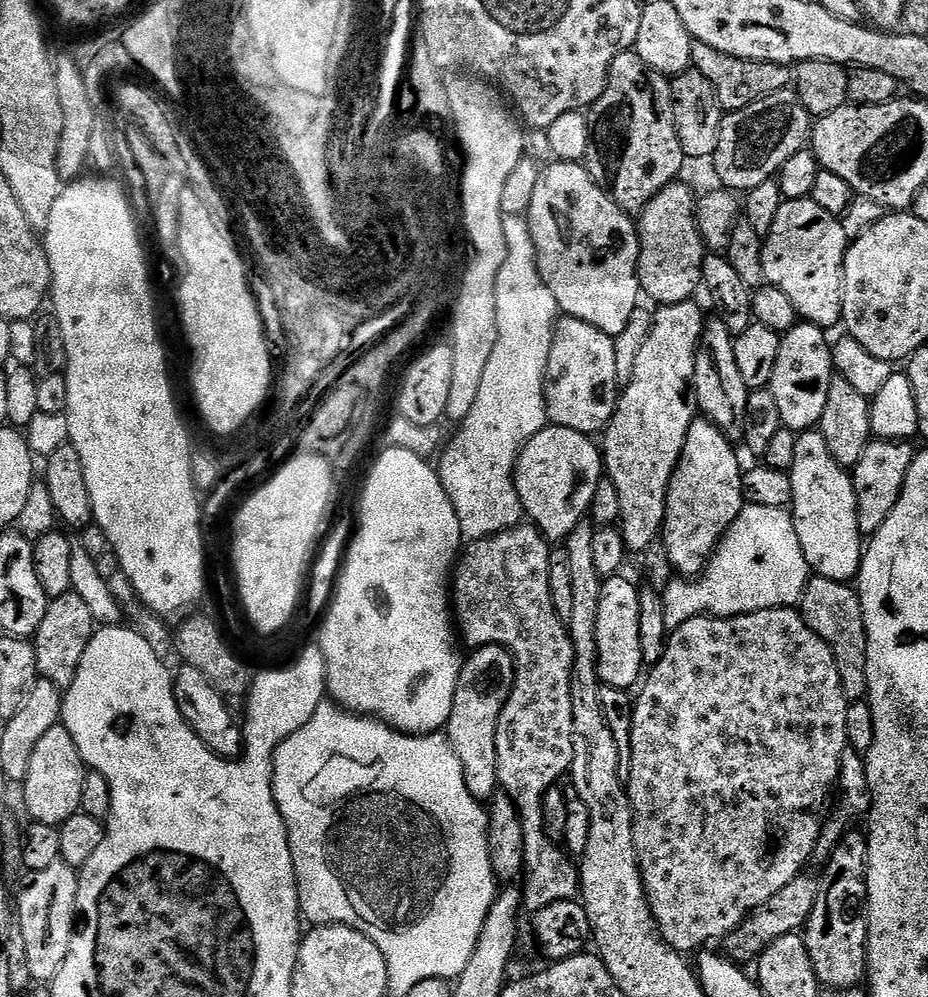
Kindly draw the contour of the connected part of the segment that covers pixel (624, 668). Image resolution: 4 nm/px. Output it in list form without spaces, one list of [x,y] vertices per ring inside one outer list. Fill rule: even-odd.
[[[624,574],[604,580],[602,602],[598,602],[598,674],[601,684],[632,690],[641,683],[646,665],[642,658],[642,642],[638,638],[639,609],[640,588],[632,585]]]

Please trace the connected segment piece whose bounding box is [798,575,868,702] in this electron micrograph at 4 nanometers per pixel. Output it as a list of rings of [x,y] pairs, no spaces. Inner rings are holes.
[[[813,575],[804,588],[798,611],[806,626],[830,646],[838,662],[838,674],[842,674],[842,686],[849,702],[860,702],[867,697],[866,678],[866,626],[860,605],[860,593],[851,583],[834,582],[830,578]]]

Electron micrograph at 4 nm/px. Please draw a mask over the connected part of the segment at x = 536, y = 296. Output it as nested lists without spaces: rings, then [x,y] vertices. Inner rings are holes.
[[[505,216],[504,233],[508,253],[496,279],[498,342],[494,342],[494,354],[490,354],[490,362],[486,362],[486,374],[482,374],[482,387],[478,390],[474,407],[464,420],[459,421],[457,428],[460,429],[457,430],[456,437],[447,441],[446,447],[438,456],[440,481],[458,514],[460,535],[468,542],[514,528],[525,519],[526,513],[516,489],[516,459],[527,446],[528,440],[550,424],[548,407],[544,401],[544,381],[548,375],[552,332],[558,319],[556,299],[554,294],[550,294],[536,265],[536,247],[527,219],[524,216]]]

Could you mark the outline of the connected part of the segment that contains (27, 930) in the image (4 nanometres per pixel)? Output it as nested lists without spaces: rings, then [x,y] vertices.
[[[63,862],[49,866],[46,870],[38,870],[27,877],[20,897],[15,897],[14,908],[20,911],[18,923],[22,935],[26,938],[27,961],[33,981],[56,979],[58,970],[62,970],[62,962],[66,962],[66,954],[70,954],[72,934],[78,923],[76,895],[78,894],[78,872]]]

